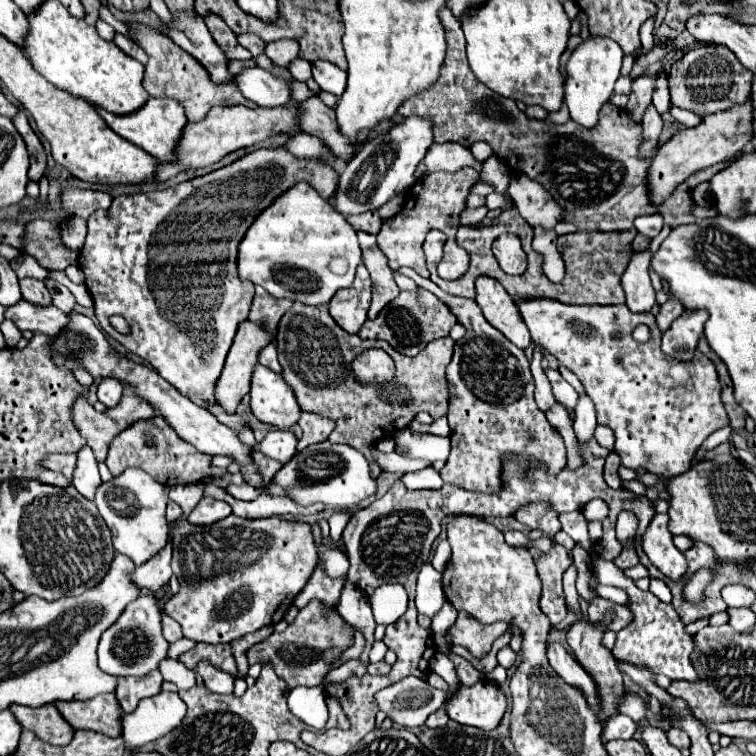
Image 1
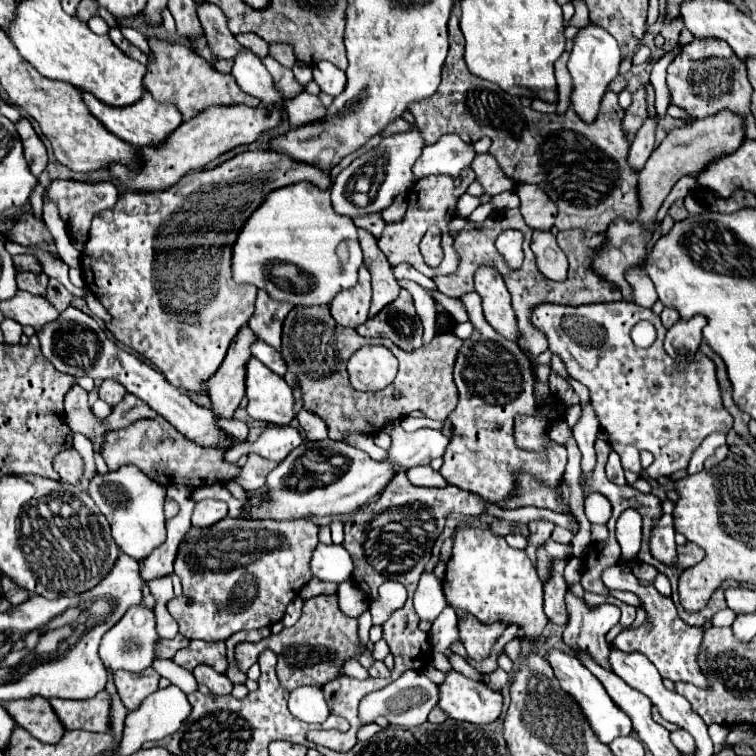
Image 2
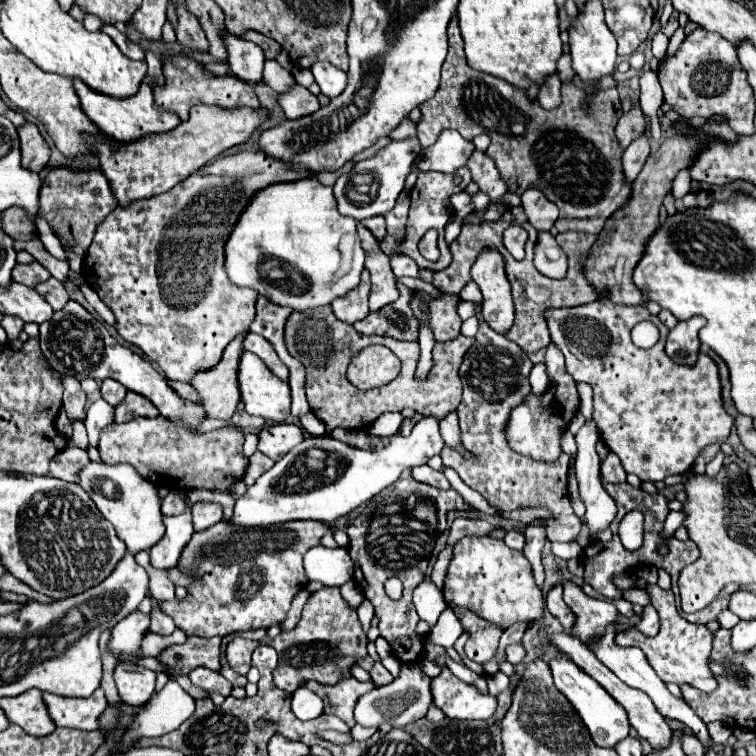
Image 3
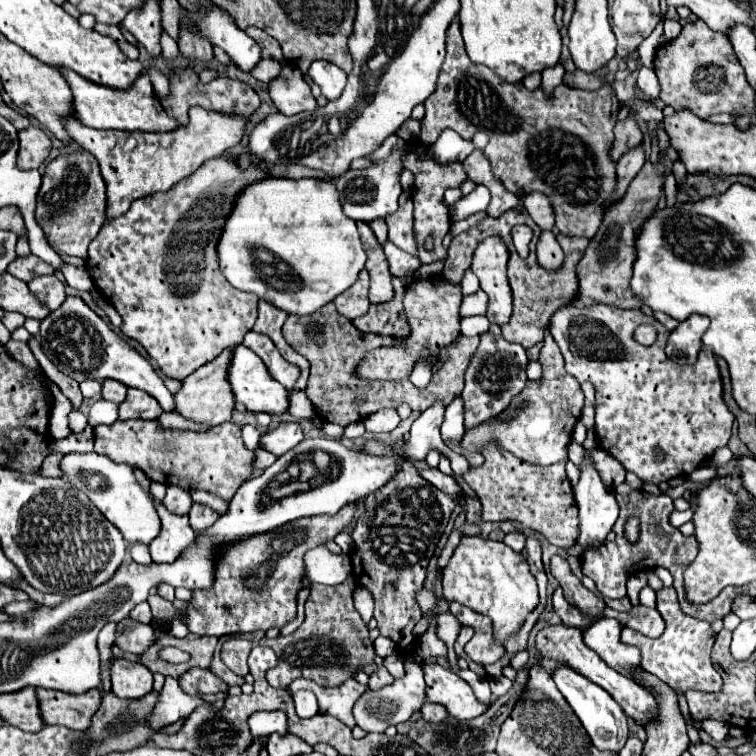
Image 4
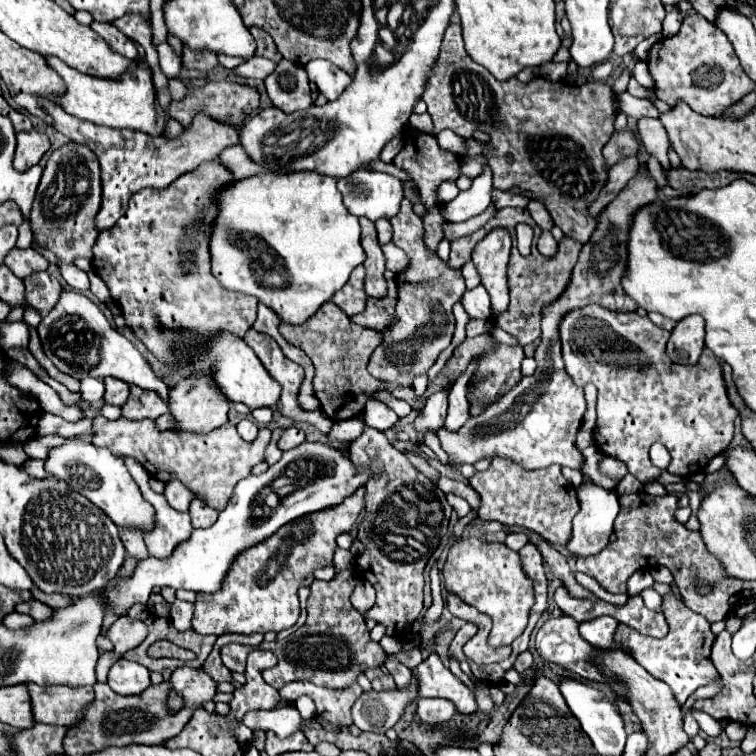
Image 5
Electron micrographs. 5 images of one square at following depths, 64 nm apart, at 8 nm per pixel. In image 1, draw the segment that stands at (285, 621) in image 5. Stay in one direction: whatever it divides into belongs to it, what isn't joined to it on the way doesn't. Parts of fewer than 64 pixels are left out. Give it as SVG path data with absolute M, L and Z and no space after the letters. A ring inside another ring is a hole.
M230 514L210 526L194 526L188 522L178 524L174 528L172 546L172 570L180 582L180 592L164 602L164 612L182 626L186 638L208 644L230 642L248 632L256 632L262 626L278 624L286 616L296 594L312 576L318 562L312 526L306 522L280 520L276 516L244 520Z

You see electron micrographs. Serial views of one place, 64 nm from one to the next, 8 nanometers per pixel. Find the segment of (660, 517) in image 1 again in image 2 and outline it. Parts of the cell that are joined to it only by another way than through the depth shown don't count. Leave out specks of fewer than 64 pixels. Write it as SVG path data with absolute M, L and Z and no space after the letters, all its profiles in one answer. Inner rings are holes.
M662 514L662 520L654 526L650 536L650 552L654 558L662 560L664 564L674 564L676 560L676 542L674 542L674 516Z

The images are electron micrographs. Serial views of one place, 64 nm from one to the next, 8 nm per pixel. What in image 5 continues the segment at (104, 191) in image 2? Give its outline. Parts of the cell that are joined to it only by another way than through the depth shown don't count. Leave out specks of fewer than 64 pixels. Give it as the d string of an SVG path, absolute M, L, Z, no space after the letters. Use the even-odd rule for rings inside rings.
M68 142L56 148L50 162L44 168L38 192L32 204L32 232L38 248L46 248L56 254L62 264L74 264L76 258L86 258L88 248L96 242L94 216L100 210L100 164L96 154L78 142Z

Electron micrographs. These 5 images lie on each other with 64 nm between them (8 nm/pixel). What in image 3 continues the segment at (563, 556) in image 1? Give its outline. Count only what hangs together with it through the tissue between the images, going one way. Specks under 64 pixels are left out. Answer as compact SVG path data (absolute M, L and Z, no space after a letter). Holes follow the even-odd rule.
M562 584L554 586L548 596L546 596L546 604L548 604L548 610L562 622L564 626L564 632L570 632L576 624L576 614L566 606L566 602L563 600L563 587Z

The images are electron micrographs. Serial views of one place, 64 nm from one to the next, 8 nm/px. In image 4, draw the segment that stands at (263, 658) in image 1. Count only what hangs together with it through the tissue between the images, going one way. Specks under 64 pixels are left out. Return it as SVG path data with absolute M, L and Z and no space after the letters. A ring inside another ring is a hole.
M354 574L338 586L312 584L306 600L306 620L290 636L276 640L262 640L278 654L278 664L266 672L266 680L274 688L286 688L296 678L310 678L320 686L340 686L354 678L358 670L374 662L376 650L368 638L368 626L352 604L352 590L356 588ZM228 640L222 646L222 662L238 676L246 676L248 674L248 664L246 658L250 654L254 644L250 644L248 640Z

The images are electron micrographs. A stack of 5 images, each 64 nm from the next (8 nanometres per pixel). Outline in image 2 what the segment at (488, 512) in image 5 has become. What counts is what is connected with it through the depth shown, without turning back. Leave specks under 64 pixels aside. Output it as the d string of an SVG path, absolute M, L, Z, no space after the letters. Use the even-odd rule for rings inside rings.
M468 292L460 296L460 300L474 324L474 334L460 348L454 366L454 382L460 398L458 406L448 416L454 424L454 436L444 452L440 474L448 480L448 484L480 494L494 504L512 498L520 490L520 474L530 474L556 492L566 470L566 448L554 442L554 448L550 448L546 456L534 456L532 452L518 450L512 438L514 418L518 414L530 414L536 408L536 400L532 396L532 362L516 342L498 336L490 324L486 324L478 292ZM556 526L550 538L552 538L554 542L562 542L562 544L570 544L570 542L572 542L572 538L574 538L574 532L572 532L572 530L568 530L568 528L560 528L560 526Z

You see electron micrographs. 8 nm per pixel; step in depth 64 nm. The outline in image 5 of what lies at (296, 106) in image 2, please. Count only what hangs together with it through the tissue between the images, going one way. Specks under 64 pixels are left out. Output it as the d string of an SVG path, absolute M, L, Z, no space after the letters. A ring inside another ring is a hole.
M280 60L276 70L264 80L272 104L284 112L304 110L312 104L308 76L302 66L290 60Z

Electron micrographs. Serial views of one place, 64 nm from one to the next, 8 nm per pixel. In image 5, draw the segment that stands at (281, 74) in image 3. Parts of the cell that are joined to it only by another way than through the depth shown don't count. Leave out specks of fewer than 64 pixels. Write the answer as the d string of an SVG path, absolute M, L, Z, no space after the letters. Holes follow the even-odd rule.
M252 56L250 60L246 60L238 68L234 68L234 74L236 76L244 76L244 78L260 78L260 80L264 80L266 74L274 72L274 68L276 68L276 64L272 60Z

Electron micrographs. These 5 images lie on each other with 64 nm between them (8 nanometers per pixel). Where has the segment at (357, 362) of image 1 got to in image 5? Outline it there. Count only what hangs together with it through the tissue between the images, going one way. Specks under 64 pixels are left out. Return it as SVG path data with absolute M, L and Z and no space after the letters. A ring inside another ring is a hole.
M402 200L400 212L390 218L390 224L394 228L392 242L408 254L410 264L398 274L394 322L382 332L382 344L378 344L378 348L372 352L368 372L382 382L412 384L412 380L426 374L440 352L450 346L454 334L452 306L466 292L466 282L460 268L450 268L446 260L426 246L422 218L412 212L410 200Z

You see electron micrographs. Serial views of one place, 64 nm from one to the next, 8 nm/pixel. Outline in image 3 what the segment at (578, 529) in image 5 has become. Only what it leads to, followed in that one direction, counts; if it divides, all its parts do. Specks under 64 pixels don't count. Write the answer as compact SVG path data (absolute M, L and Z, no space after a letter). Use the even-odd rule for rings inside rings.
M586 422L582 426L582 430L576 434L578 456L576 456L574 468L576 468L576 478L578 478L578 494L580 494L580 500L586 506L584 522L588 526L588 530L590 530L590 542L596 542L598 532L606 530L612 524L612 520L616 518L616 504L614 504L614 500L610 498L610 494L604 490L604 486L600 482L600 456L596 452L598 440L600 440L600 436L598 436L598 428L596 428L594 422Z

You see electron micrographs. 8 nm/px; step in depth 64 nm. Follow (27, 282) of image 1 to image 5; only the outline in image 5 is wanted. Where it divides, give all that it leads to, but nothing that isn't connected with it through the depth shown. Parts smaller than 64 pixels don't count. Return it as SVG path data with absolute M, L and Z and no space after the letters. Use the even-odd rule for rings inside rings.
M12 248L6 258L4 258L4 264L18 276L18 278L26 278L34 272L40 272L40 270L46 270L48 268L48 260L38 254L34 248Z

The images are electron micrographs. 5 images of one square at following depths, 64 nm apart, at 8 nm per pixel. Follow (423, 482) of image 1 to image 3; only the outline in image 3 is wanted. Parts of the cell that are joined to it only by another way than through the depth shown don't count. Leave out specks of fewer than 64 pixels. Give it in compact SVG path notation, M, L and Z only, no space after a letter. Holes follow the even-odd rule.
M424 464L424 466L416 466L416 468L412 470L412 476L414 476L414 480L420 480L420 482L430 484L430 486L440 488L440 490L448 490L448 488L450 488L450 482L446 480L444 472L432 470L432 468L426 466L426 464Z

